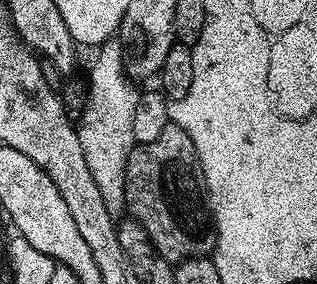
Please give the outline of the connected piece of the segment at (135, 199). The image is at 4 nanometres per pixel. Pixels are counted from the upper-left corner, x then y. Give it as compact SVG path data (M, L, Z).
M170 122L157 141L140 143L125 165L125 207L149 233L157 253L178 265L185 259L207 257L215 250L213 204L207 198L207 182L185 129Z

